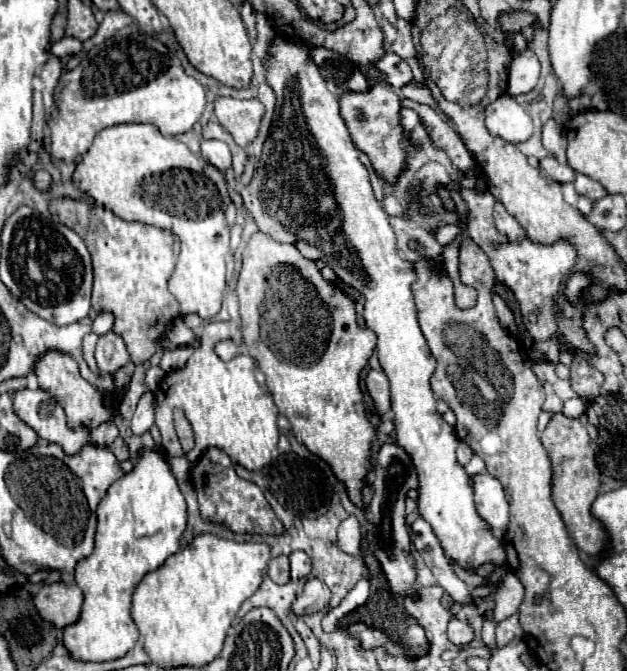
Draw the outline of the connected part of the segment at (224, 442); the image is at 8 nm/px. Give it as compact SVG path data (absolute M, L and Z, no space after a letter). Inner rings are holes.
M212 333L202 335L198 347L192 351L186 367L168 373L156 389L156 425L162 433L162 447L172 455L184 455L194 463L208 447L222 449L238 465L260 471L270 463L272 451L278 445L278 409L272 395L266 393L254 379L254 359L248 353L240 353L230 361L222 361L214 353ZM182 409L194 429L194 449L184 453L172 423L172 411Z

